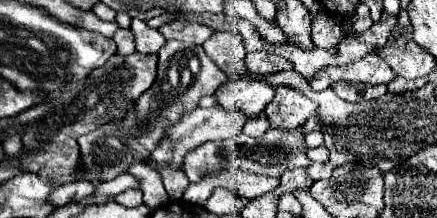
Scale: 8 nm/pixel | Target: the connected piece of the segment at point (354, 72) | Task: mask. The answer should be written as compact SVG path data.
M371 54L366 56L364 60L360 60L360 62L354 62L352 66L332 66L328 70L320 70L320 74L316 76L316 80L310 80L310 86L312 86L312 90L322 92L330 84L344 80L344 82L364 82L364 84L370 84L370 86L386 86L387 92L387 84L388 82L392 82L394 78L396 78L396 74L394 74L394 70L390 68L385 60L376 54Z

